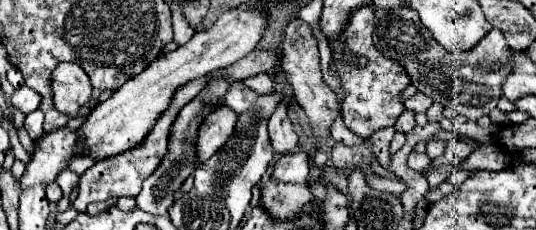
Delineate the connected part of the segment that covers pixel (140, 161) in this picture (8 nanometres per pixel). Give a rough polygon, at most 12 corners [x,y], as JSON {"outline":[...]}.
{"outline":[[210,76],[176,90],[140,148],[106,158],[80,176],[72,206],[136,196],[168,148],[178,108]]}

